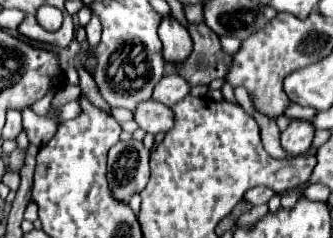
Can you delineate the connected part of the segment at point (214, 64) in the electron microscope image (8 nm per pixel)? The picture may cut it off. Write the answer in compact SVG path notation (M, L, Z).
M189 23L187 31L193 39L193 51L183 63L169 63L169 71L183 77L191 87L209 85L213 79L225 77L231 55L221 49L219 37L205 23Z

